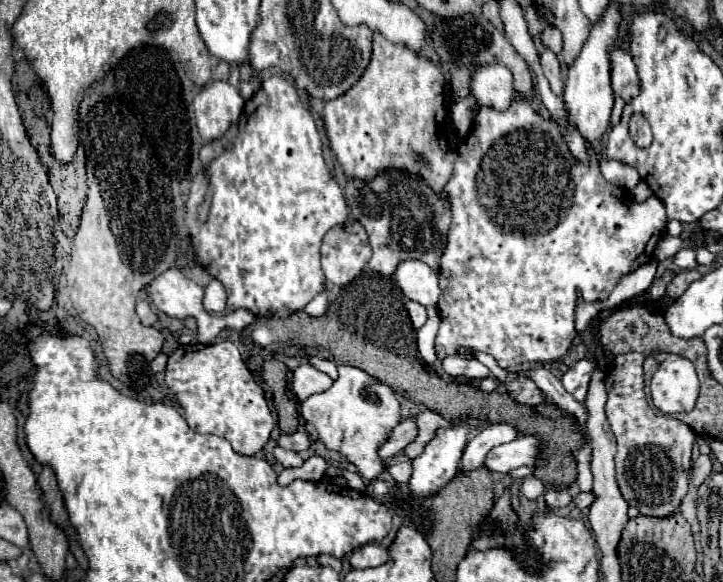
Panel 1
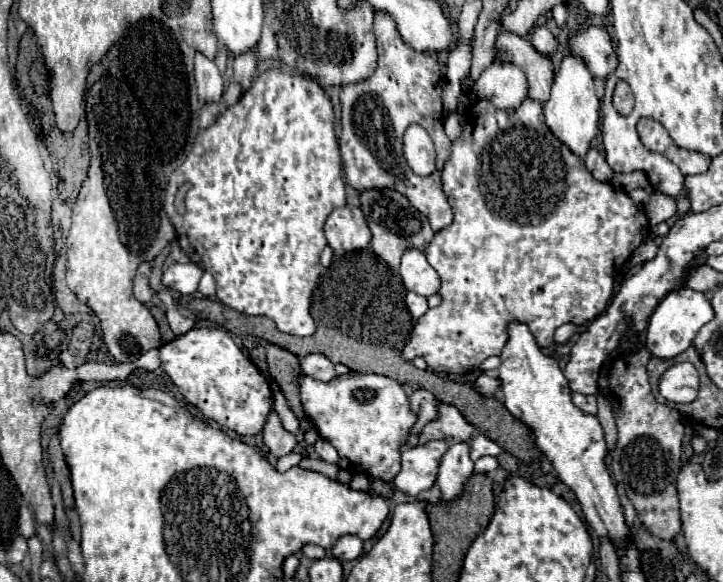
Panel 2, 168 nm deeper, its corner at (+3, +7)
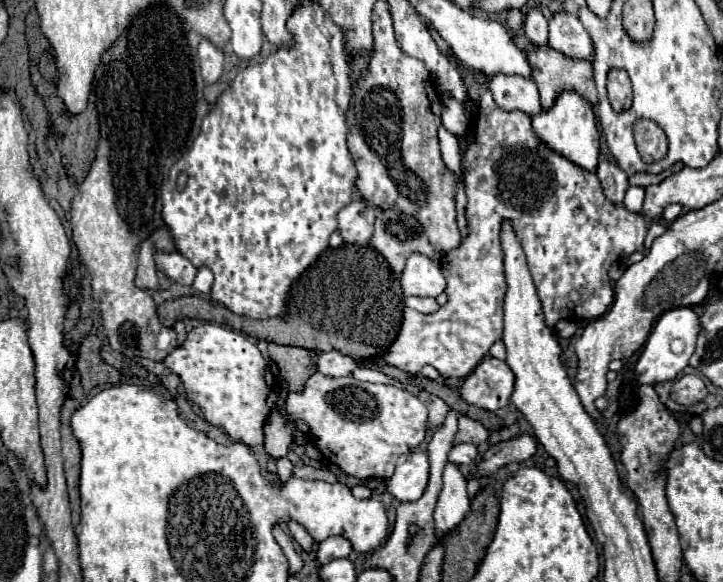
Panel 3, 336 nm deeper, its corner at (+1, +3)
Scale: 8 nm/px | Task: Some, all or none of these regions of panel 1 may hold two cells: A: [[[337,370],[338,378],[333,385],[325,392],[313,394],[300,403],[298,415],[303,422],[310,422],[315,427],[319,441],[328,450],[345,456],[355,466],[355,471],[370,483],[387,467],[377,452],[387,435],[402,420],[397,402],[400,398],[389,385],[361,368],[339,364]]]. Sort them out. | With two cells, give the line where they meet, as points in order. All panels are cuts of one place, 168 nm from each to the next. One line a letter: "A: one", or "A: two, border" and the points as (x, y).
A: one

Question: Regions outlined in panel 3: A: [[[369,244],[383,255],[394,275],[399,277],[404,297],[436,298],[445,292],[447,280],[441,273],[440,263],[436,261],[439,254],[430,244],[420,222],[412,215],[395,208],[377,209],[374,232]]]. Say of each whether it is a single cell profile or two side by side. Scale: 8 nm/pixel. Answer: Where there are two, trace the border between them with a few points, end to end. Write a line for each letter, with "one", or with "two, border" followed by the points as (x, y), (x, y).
A: two, border (435, 260), (425, 254), (413, 252), (404, 261), (399, 277)

